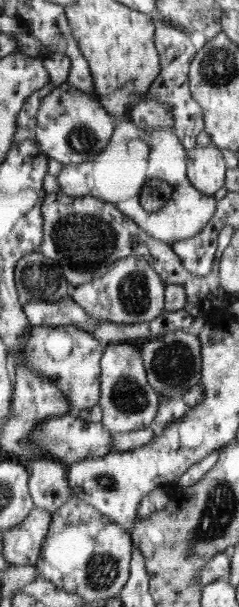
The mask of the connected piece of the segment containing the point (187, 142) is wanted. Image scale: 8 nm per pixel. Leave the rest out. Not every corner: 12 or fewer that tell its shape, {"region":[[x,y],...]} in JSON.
{"region":[[186,29],[155,32],[162,71],[148,97],[171,107],[189,151],[205,127],[189,67],[197,50]]}

